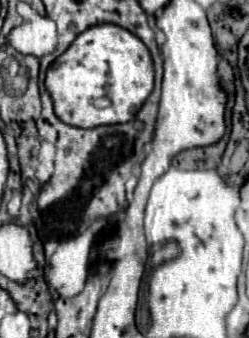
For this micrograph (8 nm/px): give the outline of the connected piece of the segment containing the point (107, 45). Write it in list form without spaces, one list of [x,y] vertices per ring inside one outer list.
[[[96,24],[84,30],[70,48],[54,60],[54,64],[46,72],[46,90],[54,100],[56,116],[70,126],[76,128],[96,128],[110,124],[124,124],[136,116],[146,98],[152,92],[154,84],[154,66],[148,48],[144,42],[132,32],[116,26],[116,24]]]

